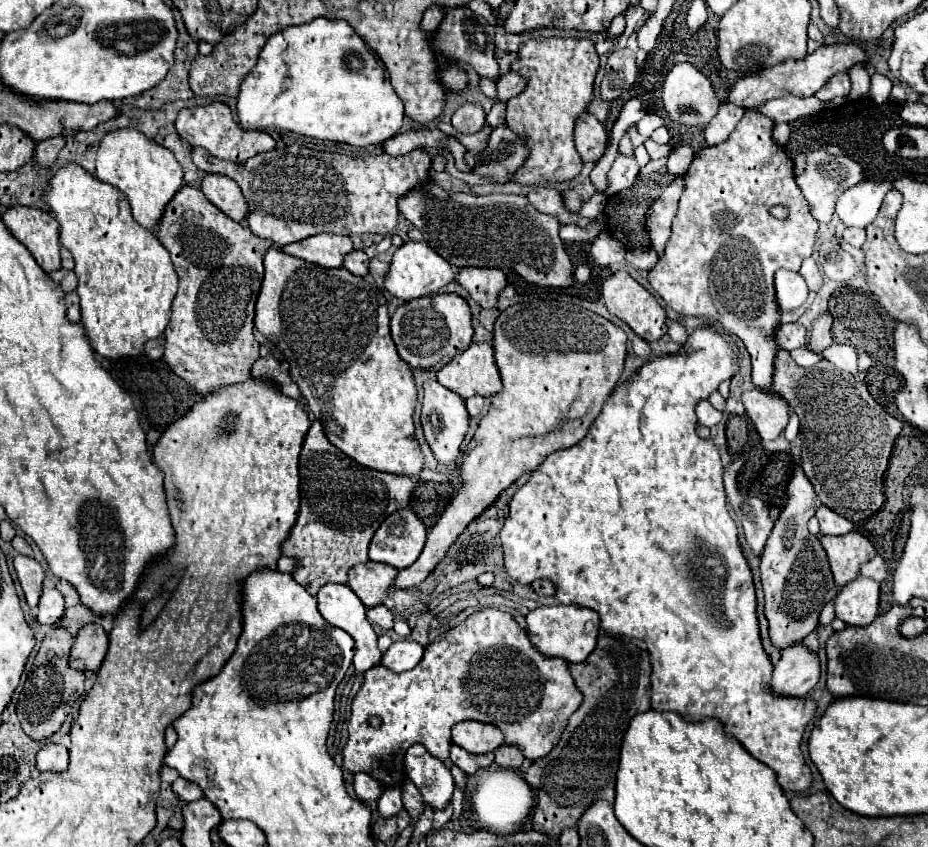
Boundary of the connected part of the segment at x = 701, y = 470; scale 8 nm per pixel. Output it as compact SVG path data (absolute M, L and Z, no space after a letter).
M706 328L694 330L678 354L664 354L664 356L652 358L634 376L630 376L612 392L600 416L594 420L594 424L590 426L588 434L582 438L580 444L554 452L536 470L530 472L528 482L510 500L510 514L500 532L500 540L504 548L506 572L516 582L532 584L534 580L550 580L556 588L554 598L558 602L588 606L600 614L603 630L610 630L612 634L634 636L646 642L650 650L650 660L652 660L652 708L654 710L680 712L688 720L720 718L726 732L734 734L754 758L758 758L760 762L764 762L776 772L778 782L784 790L798 794L802 790L808 790L812 784L812 772L804 762L800 740L806 732L808 722L814 718L816 702L812 698L784 698L782 694L770 692L772 660L764 652L762 638L760 638L760 622L756 614L756 588L752 580L752 570L738 540L738 526L726 510L720 454L718 454L716 444L710 438L700 438L696 434L696 422L698 422L694 414L696 402L708 398L720 386L720 382L732 378L736 372L738 372L736 354L730 350L730 346L720 334Z

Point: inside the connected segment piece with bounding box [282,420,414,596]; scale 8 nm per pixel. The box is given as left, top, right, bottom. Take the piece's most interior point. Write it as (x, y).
(341, 503)

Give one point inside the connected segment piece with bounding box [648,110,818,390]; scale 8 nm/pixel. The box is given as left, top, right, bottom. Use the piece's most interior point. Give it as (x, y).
(725, 246)

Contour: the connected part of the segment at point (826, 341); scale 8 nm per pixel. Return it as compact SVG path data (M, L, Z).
M824 314L816 320L812 332L810 332L810 342L808 342L808 350L822 354L830 344L832 344L832 334L830 334L830 326L832 326L832 316Z

